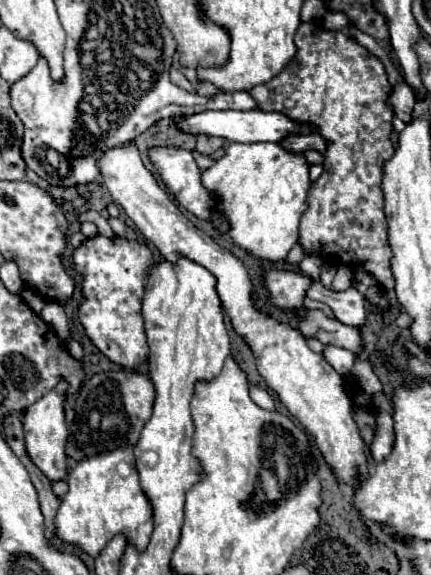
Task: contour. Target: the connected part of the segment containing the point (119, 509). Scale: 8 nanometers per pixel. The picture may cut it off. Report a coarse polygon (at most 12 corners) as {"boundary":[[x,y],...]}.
{"boundary":[[104,452],[68,472],[56,536],[96,558],[118,534],[144,552],[152,508],[138,472]]}

